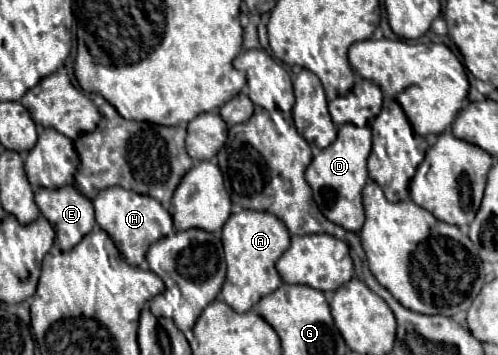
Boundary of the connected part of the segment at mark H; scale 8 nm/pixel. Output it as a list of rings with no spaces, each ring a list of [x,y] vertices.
[[[113,186],[99,192],[99,196],[93,200],[93,206],[95,206],[97,224],[111,236],[111,240],[115,242],[115,246],[131,266],[141,266],[145,262],[145,254],[149,246],[159,238],[171,236],[175,232],[169,212],[155,198],[145,194],[137,194],[137,192]]]

